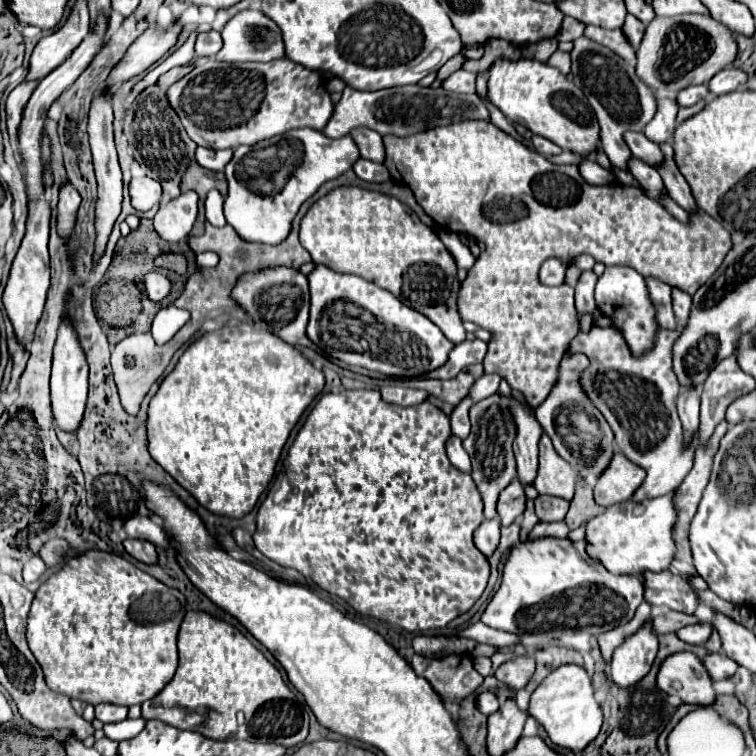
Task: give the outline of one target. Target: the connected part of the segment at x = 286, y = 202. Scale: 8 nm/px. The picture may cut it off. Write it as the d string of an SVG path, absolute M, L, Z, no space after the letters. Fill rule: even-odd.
M311 128L289 130L281 136L259 142L257 146L253 146L247 156L251 160L255 158L255 164L251 162L251 166L241 166L239 146L233 154L233 160L225 168L229 182L225 218L243 240L269 246L277 246L289 236L293 218L297 216L301 204L311 198L321 184L351 170L361 156L355 140L349 134L339 140L331 140L323 132ZM271 146L277 146L275 154Z

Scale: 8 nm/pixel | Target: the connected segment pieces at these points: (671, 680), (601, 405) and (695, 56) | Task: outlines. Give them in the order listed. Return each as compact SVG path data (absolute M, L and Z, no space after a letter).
M693 652L669 656L657 674L657 686L667 694L677 694L687 704L711 706L717 698L707 668Z
M593 326L589 334L579 332L571 342L573 352L583 352L591 360L591 366L583 374L583 386L595 408L601 410L613 428L617 448L623 450L623 456L647 472L645 482L631 498L633 502L673 492L693 468L695 450L699 446L699 430L693 434L691 442L685 444L685 432L675 404L679 396L679 382L673 372L672 347L681 331L680 328L659 330L659 344L641 358L633 358L629 354L623 336L611 326Z
M681 14L673 18L655 16L651 24L647 26L643 42L637 50L637 76L653 90L675 94L691 84L707 84L719 70L733 64L735 52L737 52L737 42L733 32L721 22L713 20L711 16L705 16L705 14Z

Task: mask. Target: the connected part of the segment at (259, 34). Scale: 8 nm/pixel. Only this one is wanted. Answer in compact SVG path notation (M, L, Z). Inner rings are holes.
M241 10L237 12L221 30L223 48L217 52L217 60L221 62L271 62L285 56L279 26L271 22L263 12L259 10Z

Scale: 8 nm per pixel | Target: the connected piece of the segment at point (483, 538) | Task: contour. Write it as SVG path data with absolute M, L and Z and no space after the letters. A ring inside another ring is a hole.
M485 520L479 530L475 530L475 546L485 554L491 556L499 544L499 522Z

